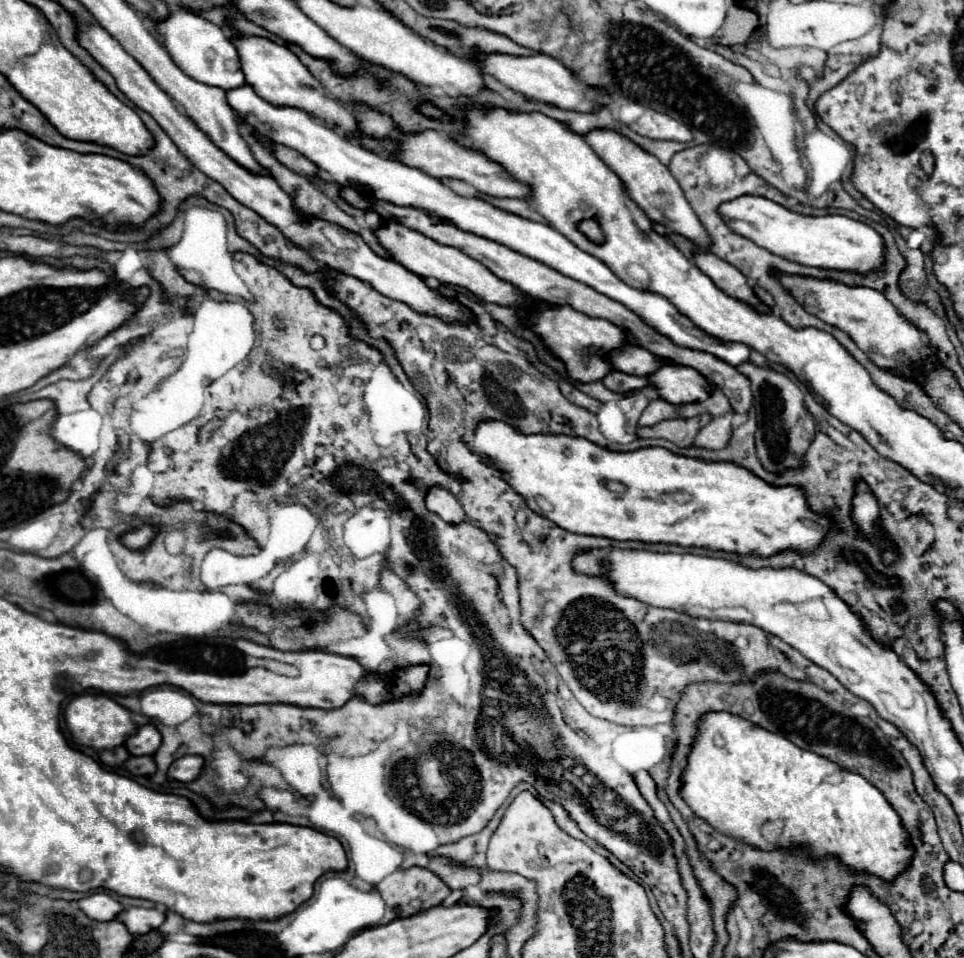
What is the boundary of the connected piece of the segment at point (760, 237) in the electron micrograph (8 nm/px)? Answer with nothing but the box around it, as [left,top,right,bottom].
[718,194,884,276]

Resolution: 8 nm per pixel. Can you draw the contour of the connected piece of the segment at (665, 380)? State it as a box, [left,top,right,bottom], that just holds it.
[650,364,710,404]

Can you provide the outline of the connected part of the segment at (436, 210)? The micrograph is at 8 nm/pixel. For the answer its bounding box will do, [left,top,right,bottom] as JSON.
[226,84,750,366]

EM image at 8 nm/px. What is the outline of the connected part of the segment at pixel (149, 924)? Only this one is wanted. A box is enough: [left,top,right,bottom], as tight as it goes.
[116,908,166,934]

